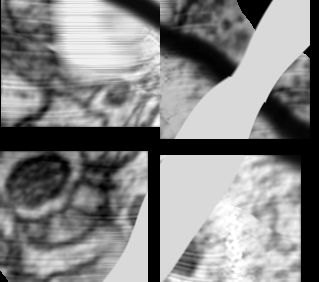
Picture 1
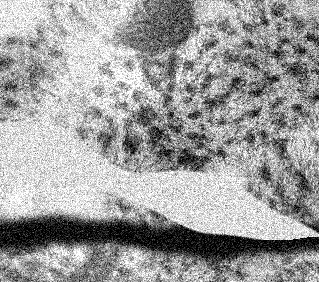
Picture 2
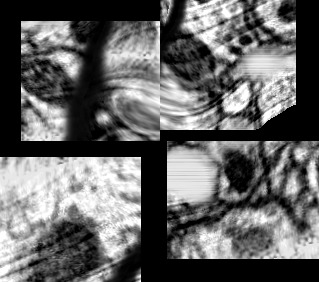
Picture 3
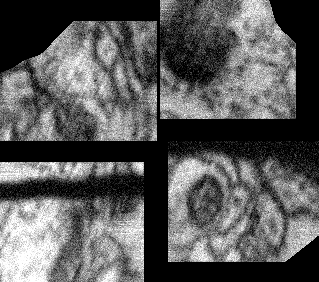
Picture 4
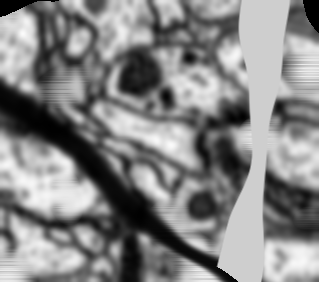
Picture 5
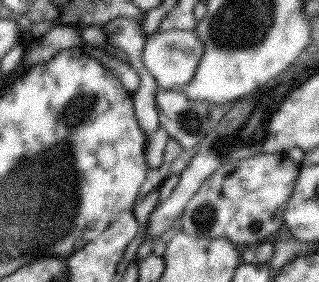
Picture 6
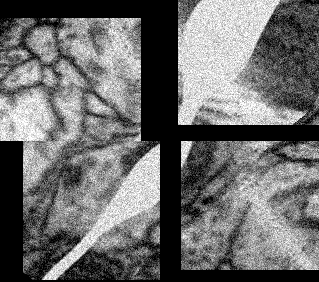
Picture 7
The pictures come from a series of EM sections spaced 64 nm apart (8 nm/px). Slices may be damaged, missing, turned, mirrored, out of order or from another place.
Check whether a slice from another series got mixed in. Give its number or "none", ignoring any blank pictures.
2

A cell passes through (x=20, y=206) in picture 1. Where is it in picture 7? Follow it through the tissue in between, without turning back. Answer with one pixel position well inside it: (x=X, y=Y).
(x=25, y=76)

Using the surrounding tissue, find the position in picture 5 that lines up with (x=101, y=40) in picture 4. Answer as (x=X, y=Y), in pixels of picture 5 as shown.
(x=78, y=31)

